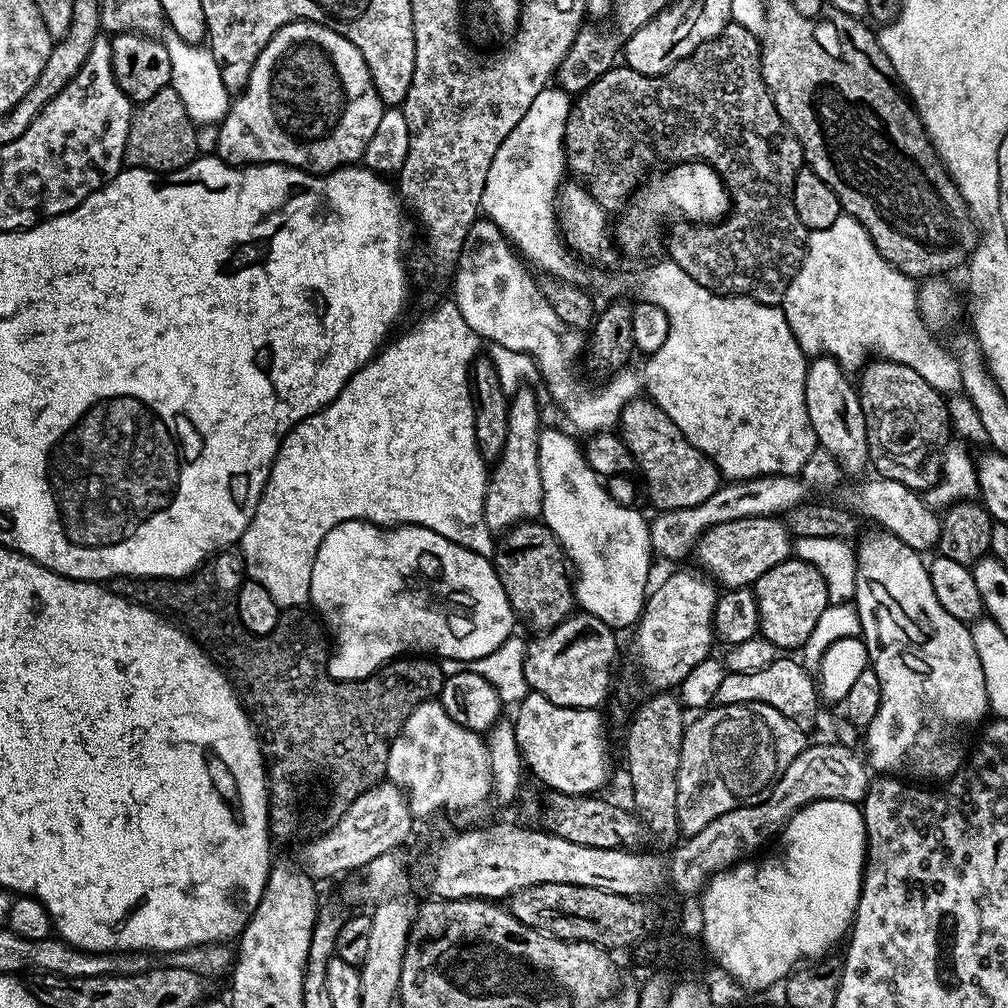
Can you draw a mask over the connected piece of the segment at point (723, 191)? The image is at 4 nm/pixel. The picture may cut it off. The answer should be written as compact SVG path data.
M701 162L680 163L671 165L664 171L666 172L661 176L653 175L645 179L631 197L623 213L624 221L621 222L620 228L618 224L614 232L615 239L623 251L624 248L628 252L642 251L659 234L660 223L667 216L674 216L673 218L679 218L681 221L719 222L728 215L728 190L711 165Z

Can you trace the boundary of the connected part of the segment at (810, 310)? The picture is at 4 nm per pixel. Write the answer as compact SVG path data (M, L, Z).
M841 214L826 230L809 233L805 258L787 287L780 307L786 314L786 322L795 340L799 342L799 348L810 358L830 356L846 372L854 374L867 363L868 351L878 347L885 359L909 365L940 395L946 398L960 396L964 389L961 364L952 352L949 353L932 336L932 330L920 314L917 291L918 286L913 277L902 274L882 258L865 227L853 216Z

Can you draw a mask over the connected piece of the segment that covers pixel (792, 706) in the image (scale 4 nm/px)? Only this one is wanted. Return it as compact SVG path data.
M778 658L766 670L754 670L754 674L728 672L718 686L716 704L769 704L786 718L805 730L811 729L812 719L816 716L818 703L818 684L813 673L805 668L799 659Z

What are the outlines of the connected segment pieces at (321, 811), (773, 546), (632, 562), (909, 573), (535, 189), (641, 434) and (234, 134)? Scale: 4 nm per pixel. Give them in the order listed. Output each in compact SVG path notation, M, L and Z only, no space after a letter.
M221 550L217 552L215 556L205 560L204 563L201 564L196 571L191 572L189 576L185 576L178 580L117 576L116 579L107 581L106 587L109 592L118 594L118 598L126 598L130 602L140 604L144 608L151 608L152 611L171 618L179 627L183 628L209 656L213 657L221 668L223 668L224 673L228 675L228 679L232 681L244 707L247 708L248 715L252 717L252 723L259 735L262 745L266 775L268 778L269 833L271 833L277 841L279 841L278 839L296 840L299 836L315 838L331 830L342 818L342 814L346 814L346 810L350 810L352 803L354 803L365 790L376 787L377 784L385 779L386 762L390 758L390 746L394 742L394 738L398 738L402 726L406 726L406 718L410 718L410 714L414 714L414 710L418 710L418 706L422 706L428 700L436 700L437 697L439 697L442 686L444 685L446 672L445 669L440 669L439 666L436 665L439 663L432 658L397 658L385 664L380 671L375 672L373 676L366 677L364 680L335 680L328 672L330 648L329 645L328 648L324 645L325 633L322 631L321 625L318 623L315 615L312 615L313 617L307 616L304 610L285 611L283 615L281 615L278 626L274 626L274 630L270 630L268 636L256 636L254 633L248 632L246 626L242 626L242 622L238 618L236 595L240 589L242 577L245 575L245 572L244 561L235 551Z
M755 516L738 518L734 522L722 522L718 526L707 528L696 541L694 557L696 556L697 562L701 564L699 567L717 585L725 589L747 588L755 585L756 580L766 574L766 570L774 570L774 566L789 559L793 548L793 537L783 519Z
M545 427L540 433L540 441L538 442L538 462L540 463L540 477L542 478L542 520L548 525L557 538L560 540L560 546L564 549L567 559L570 561L571 567L574 569L574 600L583 611L588 612L594 618L602 618L602 622L606 622L613 630L621 630L620 628L631 629L639 620L641 612L644 610L644 602L646 593L649 591L648 571L652 568L652 560L654 561L654 553L652 543L650 542L650 534L648 533L649 521L644 520L644 516L636 508L627 508L624 504L612 500L612 496L603 488L601 477L588 465L588 460L583 454L581 445L575 444L566 433L560 428Z
M875 531L866 533L864 537L861 535L860 545L857 543L854 548L854 607L860 619L860 636L868 647L871 671L878 674L880 683L880 709L866 724L866 760L880 774L903 774L920 782L947 782L959 773L965 759L960 739L967 734L971 724L979 725L985 719L983 716L990 712L982 662L978 658L978 650L974 650L971 627L965 621L954 618L954 614L946 614L946 610L942 610L942 602L938 602L938 594L934 594L934 586L930 582L928 564L920 561L923 560L921 553L903 544L894 534Z
M559 86L544 88L542 94L534 98L530 110L522 114L522 122L506 134L506 142L498 146L498 154L494 154L494 162L490 162L480 207L483 215L504 232L516 252L531 265L537 264L541 273L588 286L592 280L589 269L565 244L556 218L560 185L566 180L564 127L572 106L569 93Z
M650 398L634 399L621 410L618 434L632 451L639 475L644 475L653 509L678 510L698 506L698 502L706 502L706 498L720 488L722 477L715 462L695 448L686 434L682 434L682 430L678 430Z
M296 20L293 24L282 26L278 30L278 34L274 34L274 38L270 38L270 42L266 42L262 54L258 54L258 58L248 75L244 91L229 103L228 112L219 125L218 131L220 133L216 136L214 152L221 160L237 166L246 164L284 164L317 174L332 172L336 168L349 167L363 159L366 146L370 146L370 138L374 138L374 130L378 127L379 120L382 119L385 107L382 98L378 98L378 90L374 88L374 82L370 78L370 70L366 66L358 46L354 46L354 42L342 38L342 34L330 30L324 24L315 24L309 20Z

